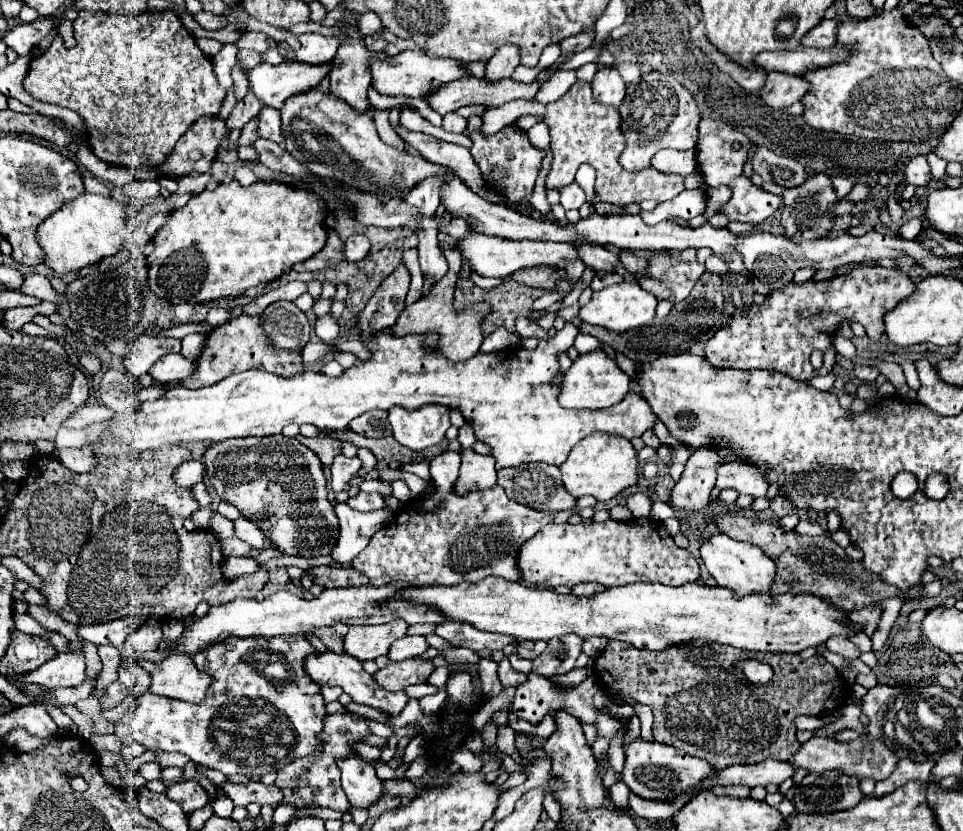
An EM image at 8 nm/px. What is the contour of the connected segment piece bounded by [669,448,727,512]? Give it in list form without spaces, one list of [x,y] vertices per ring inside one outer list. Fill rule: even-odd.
[[[701,448],[695,450],[685,466],[685,472],[671,492],[669,504],[677,510],[699,512],[709,504],[709,494],[715,484],[717,464],[727,462],[727,450]]]

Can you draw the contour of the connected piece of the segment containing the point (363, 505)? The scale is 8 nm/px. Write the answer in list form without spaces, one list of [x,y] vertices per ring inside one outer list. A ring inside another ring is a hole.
[[[359,492],[357,496],[349,498],[347,504],[353,506],[355,510],[359,510],[359,512],[371,512],[371,510],[383,508],[385,506],[385,500],[383,500],[381,494],[365,494],[365,492]]]

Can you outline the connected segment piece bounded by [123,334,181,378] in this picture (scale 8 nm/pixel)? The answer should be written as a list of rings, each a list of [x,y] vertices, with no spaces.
[[[141,334],[134,341],[129,341],[123,365],[128,373],[139,378],[148,373],[159,356],[163,356],[167,352],[179,352],[179,350],[181,350],[181,340],[177,340],[177,338]]]

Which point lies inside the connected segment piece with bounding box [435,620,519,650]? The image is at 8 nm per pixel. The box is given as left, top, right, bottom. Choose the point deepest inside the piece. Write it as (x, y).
(458, 633)

